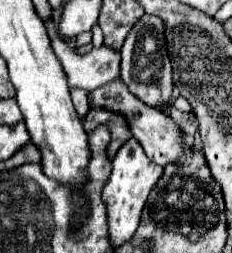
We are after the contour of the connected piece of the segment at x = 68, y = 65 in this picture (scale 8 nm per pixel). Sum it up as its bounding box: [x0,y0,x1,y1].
[45,23,121,91]

